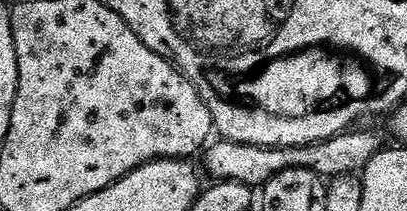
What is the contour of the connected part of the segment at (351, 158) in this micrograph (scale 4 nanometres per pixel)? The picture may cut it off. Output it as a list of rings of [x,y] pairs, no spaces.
[[[349,130],[347,132],[339,132],[334,138],[323,140],[322,142],[314,142],[306,146],[298,146],[297,148],[259,148],[258,146],[250,146],[249,144],[236,144],[233,140],[217,139],[215,142],[207,145],[204,156],[203,171],[212,175],[211,179],[216,182],[225,180],[233,180],[234,182],[242,182],[248,184],[253,190],[259,189],[268,183],[270,178],[274,178],[282,170],[290,170],[291,168],[301,168],[302,170],[310,170],[314,174],[325,178],[335,178],[338,176],[356,176],[363,173],[365,166],[370,162],[370,158],[374,158],[385,147],[386,141],[380,136],[371,136],[368,132],[356,132],[357,130]]]

